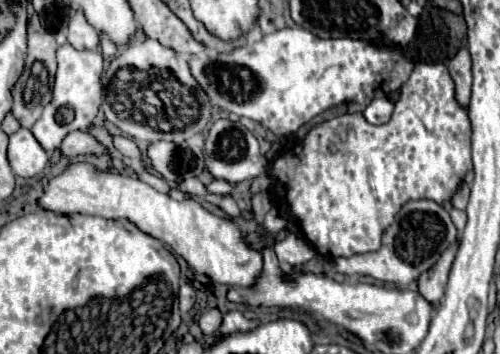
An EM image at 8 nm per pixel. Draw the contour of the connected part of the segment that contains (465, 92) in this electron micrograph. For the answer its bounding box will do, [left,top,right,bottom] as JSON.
[447,46,471,108]

